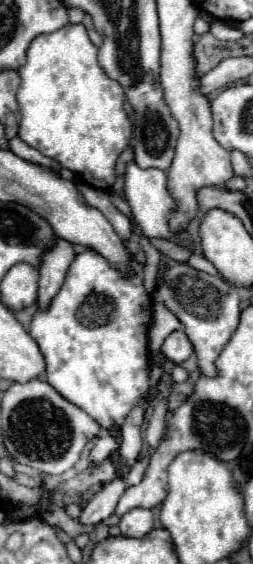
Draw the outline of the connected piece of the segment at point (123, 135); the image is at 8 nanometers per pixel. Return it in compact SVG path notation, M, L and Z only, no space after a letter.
M67 24L61 30L53 34L41 34L37 36L29 50L27 50L27 62L19 70L19 92L17 92L17 104L21 114L19 124L19 138L25 140L29 146L37 148L45 156L57 160L63 168L81 174L87 180L103 182L103 184L91 184L99 190L109 190L115 182L115 162L119 154L129 146L133 124L129 116L125 114L125 92L123 86L111 78L105 76L97 62L97 48L91 44L87 30L83 24Z

